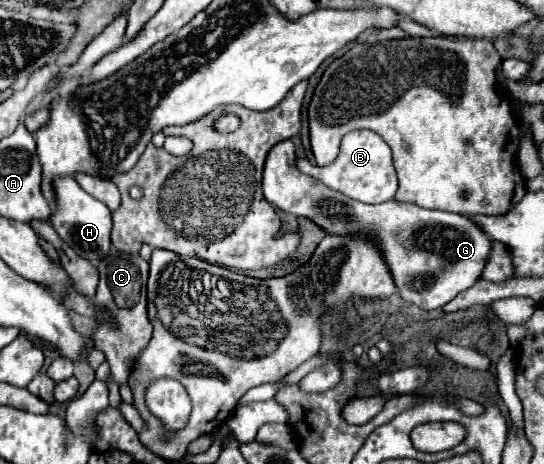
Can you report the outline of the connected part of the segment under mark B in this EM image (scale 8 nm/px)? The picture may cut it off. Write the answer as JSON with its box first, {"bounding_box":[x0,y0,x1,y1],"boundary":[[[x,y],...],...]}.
{"bounding_box":[296,130,398,204],"boundary":[[[352,130],[348,132],[342,144],[340,144],[340,158],[330,162],[328,166],[316,166],[310,164],[306,158],[296,160],[296,166],[300,172],[314,176],[316,180],[322,180],[326,186],[340,190],[342,194],[366,202],[366,204],[380,204],[390,198],[394,198],[394,192],[398,188],[396,170],[392,164],[392,152],[390,146],[372,130]]]}

